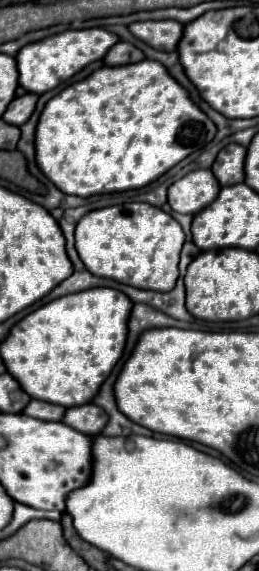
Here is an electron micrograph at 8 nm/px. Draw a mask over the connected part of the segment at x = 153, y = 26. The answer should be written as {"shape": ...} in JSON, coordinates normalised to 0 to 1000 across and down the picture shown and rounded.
{"shape":[[[544,37],[544,40],[506,40],[498,51],[506,58],[583,79],[591,86],[614,89],[676,89],[683,75],[707,65],[707,40],[691,37]]]}

